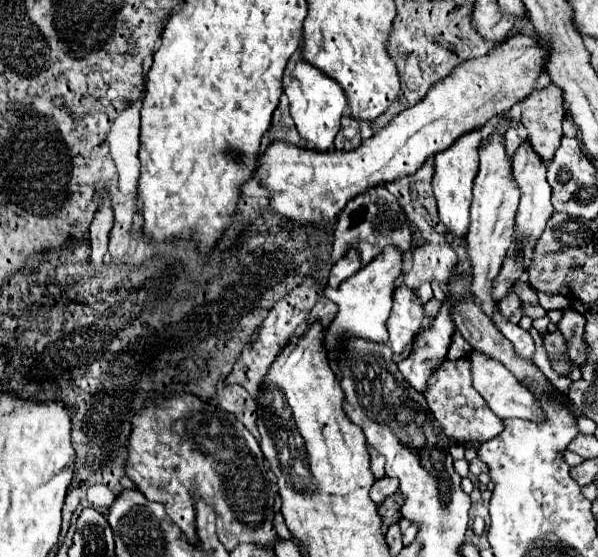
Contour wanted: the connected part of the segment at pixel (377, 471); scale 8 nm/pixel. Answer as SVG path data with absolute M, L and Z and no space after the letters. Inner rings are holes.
M368 447L368 453L370 453L370 463L372 463L372 475L376 479L384 477L384 457L380 453L376 453L374 447Z

